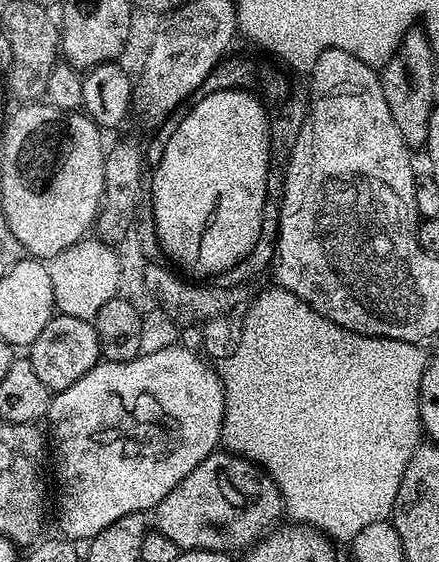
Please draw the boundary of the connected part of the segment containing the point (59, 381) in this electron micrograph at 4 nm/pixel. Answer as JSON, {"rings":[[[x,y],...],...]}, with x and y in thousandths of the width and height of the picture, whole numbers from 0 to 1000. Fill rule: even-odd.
{"rings":[[[128,559],[107,573],[103,585],[93,585],[84,607],[71,610],[66,637],[84,671],[93,671],[109,696],[123,699],[157,692],[166,678],[185,678],[194,664],[203,664],[230,644],[226,594],[214,573],[185,564]]]}

